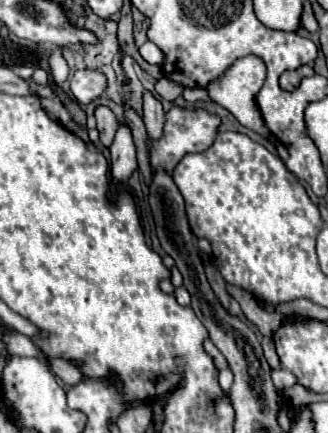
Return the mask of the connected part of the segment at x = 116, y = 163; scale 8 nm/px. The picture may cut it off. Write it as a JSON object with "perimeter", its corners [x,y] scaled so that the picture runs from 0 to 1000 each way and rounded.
{"perimeter":[[[372,282],[360,291],[348,328],[335,337],[335,365],[348,416],[360,416],[360,425],[384,425],[396,402],[415,393],[415,346],[390,282]]]}

